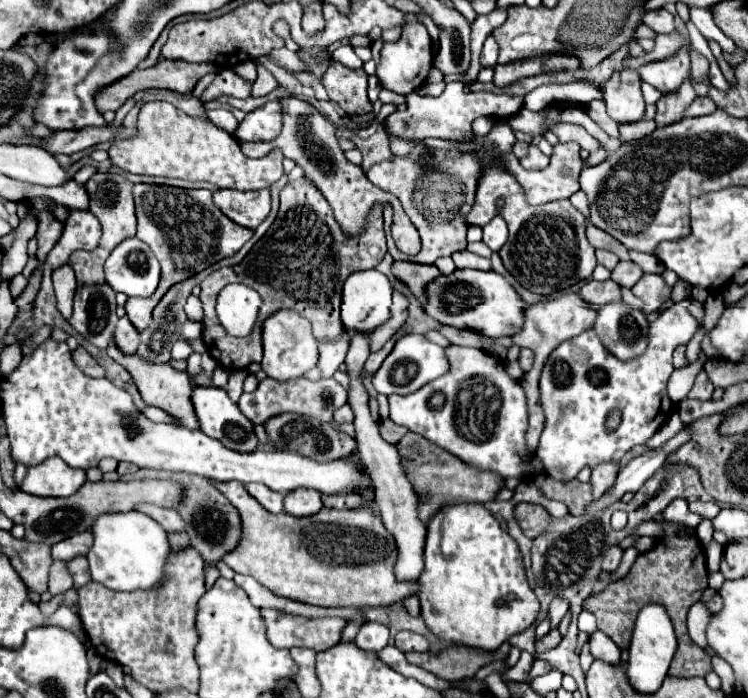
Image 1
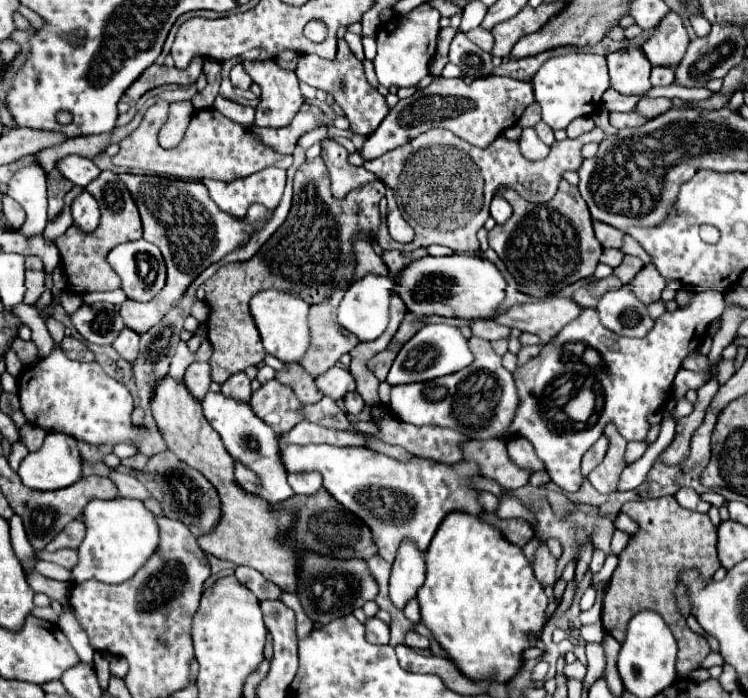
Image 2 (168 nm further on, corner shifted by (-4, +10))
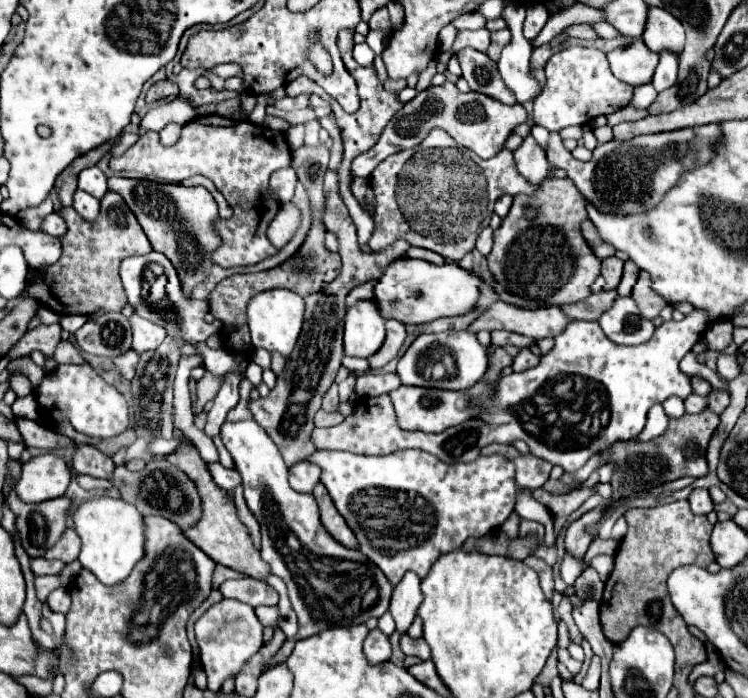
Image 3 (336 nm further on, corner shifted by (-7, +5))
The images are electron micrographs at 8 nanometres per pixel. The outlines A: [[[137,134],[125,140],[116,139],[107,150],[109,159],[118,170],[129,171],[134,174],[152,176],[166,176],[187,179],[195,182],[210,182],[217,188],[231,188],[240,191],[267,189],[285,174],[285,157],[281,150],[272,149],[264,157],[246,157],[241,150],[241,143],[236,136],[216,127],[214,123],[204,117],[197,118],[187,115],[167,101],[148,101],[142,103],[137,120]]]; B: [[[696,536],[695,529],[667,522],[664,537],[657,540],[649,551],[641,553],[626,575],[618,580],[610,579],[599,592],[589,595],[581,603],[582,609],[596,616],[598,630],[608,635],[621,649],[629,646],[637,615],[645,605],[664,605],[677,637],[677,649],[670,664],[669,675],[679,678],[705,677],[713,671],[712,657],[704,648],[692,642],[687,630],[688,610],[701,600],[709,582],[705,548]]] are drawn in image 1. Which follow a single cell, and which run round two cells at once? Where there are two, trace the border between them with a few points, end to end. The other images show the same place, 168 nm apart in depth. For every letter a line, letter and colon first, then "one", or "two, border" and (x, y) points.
A: one
B: one

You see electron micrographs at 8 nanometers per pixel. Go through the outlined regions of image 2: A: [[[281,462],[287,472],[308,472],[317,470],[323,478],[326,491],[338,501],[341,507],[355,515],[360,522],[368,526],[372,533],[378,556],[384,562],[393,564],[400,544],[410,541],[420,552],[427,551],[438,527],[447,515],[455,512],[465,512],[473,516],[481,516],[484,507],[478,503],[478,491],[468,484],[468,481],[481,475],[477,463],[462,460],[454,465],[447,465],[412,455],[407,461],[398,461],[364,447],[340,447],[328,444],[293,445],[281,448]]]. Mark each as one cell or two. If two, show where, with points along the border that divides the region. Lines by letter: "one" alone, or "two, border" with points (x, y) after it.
A: one

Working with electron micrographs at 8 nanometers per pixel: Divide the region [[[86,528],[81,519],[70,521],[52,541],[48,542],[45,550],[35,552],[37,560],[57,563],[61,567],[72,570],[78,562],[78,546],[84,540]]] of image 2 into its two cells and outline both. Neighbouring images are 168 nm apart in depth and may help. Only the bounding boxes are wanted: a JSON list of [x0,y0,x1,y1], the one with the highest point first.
[[45,519,86,552],[35,549,78,570]]

